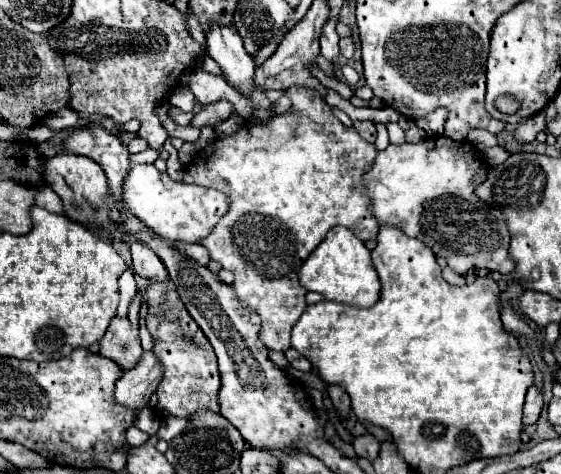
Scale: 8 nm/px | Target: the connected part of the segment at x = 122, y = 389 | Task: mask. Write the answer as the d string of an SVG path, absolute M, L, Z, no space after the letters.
M144 352L140 362L116 382L116 402L128 408L144 408L162 380L162 364L154 352Z

